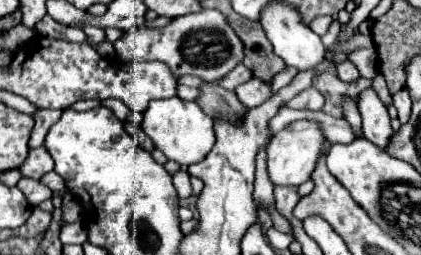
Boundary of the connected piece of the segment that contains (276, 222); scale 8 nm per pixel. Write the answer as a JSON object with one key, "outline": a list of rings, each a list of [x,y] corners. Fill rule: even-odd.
{"outline":[[[269,208],[269,212],[271,212],[271,216],[273,216],[273,228],[277,228],[279,232],[291,234],[291,224],[287,222],[287,218],[283,218],[275,208]]]}

